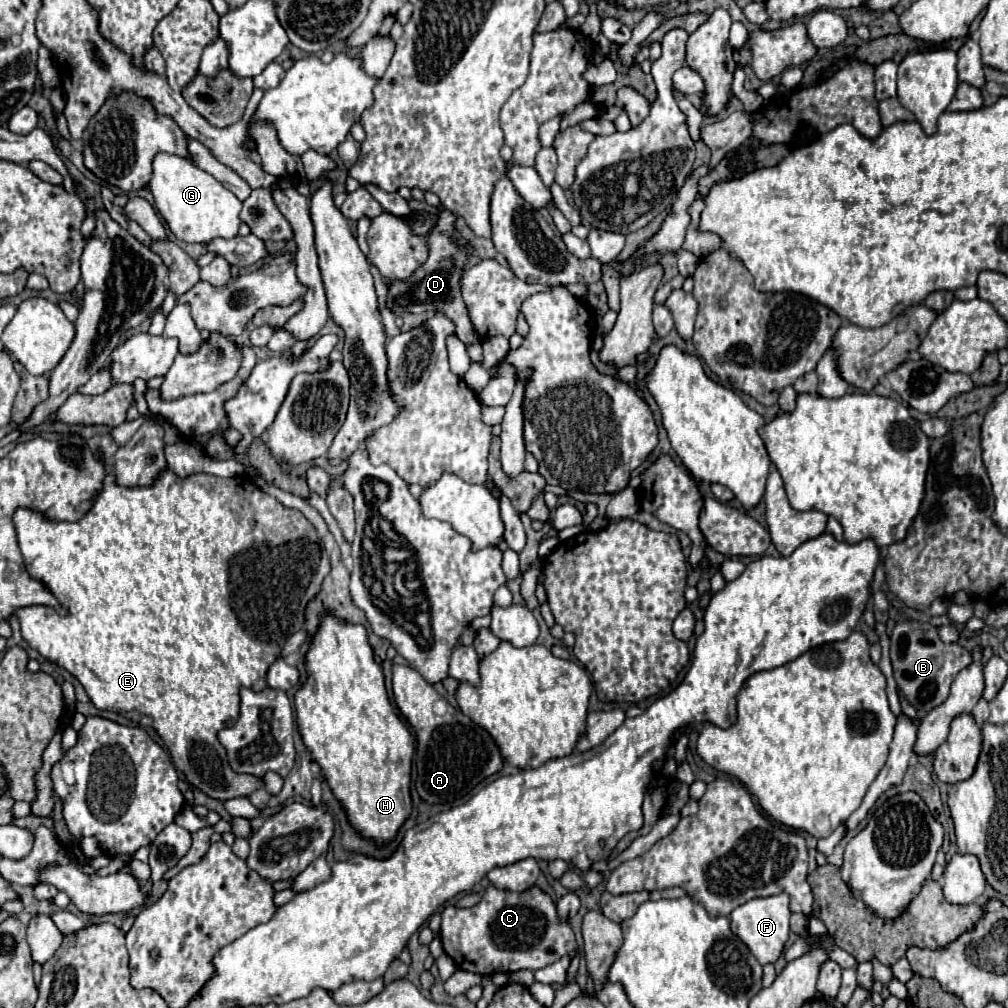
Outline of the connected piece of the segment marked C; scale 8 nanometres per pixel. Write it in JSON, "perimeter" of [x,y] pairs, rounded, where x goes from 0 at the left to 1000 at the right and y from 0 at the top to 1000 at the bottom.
{"perimeter":[[[485,879],[473,899],[445,903],[445,907],[438,907],[438,935],[457,962],[477,968],[517,960],[531,964],[553,954],[561,946],[570,948],[572,935],[566,919],[555,915],[549,893],[533,879],[517,887]]]}

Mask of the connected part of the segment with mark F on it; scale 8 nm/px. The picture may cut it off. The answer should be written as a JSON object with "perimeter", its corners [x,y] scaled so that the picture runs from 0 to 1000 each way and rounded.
{"perimeter":[[[775,885],[775,887],[763,889],[763,891],[743,893],[741,897],[729,901],[723,912],[725,924],[735,931],[735,935],[739,935],[739,938],[743,938],[743,942],[751,950],[751,954],[755,954],[759,958],[759,956],[771,954],[771,950],[777,946],[777,938],[783,931],[783,909],[785,909],[783,889],[779,885]]]}

